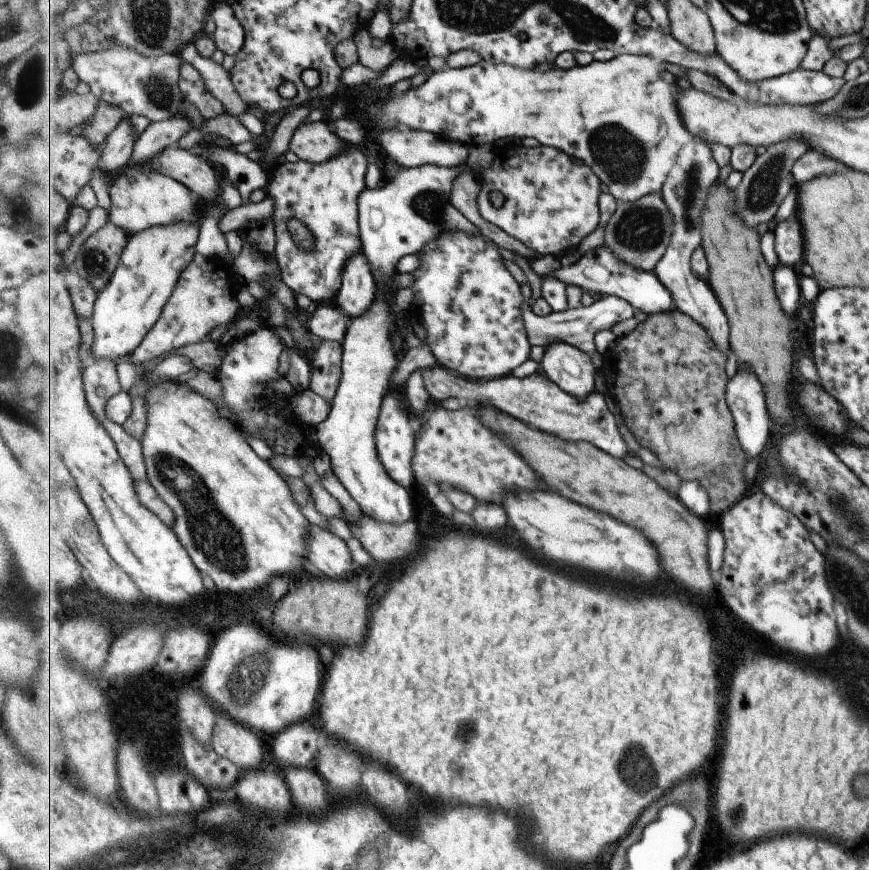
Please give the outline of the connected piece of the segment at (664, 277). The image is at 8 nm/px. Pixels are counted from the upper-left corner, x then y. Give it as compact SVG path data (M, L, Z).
M692 139L680 152L678 162L671 170L669 179L664 185L662 196L674 216L674 232L670 239L666 254L655 272L657 277L671 292L680 312L686 313L690 318L697 321L718 346L722 354L729 354L730 323L725 310L718 300L716 293L711 289L707 278L701 278L692 270L690 258L695 250L702 247L702 223L703 212L707 207L708 195L711 187L719 178L720 165L713 157L711 145L703 141Z

